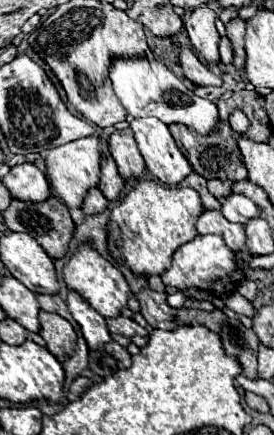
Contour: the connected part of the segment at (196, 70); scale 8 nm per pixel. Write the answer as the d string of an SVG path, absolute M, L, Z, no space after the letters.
M190 48L180 50L180 66L184 70L184 76L194 82L196 86L222 86L222 78L212 74L208 66L204 66L196 54L192 54Z

